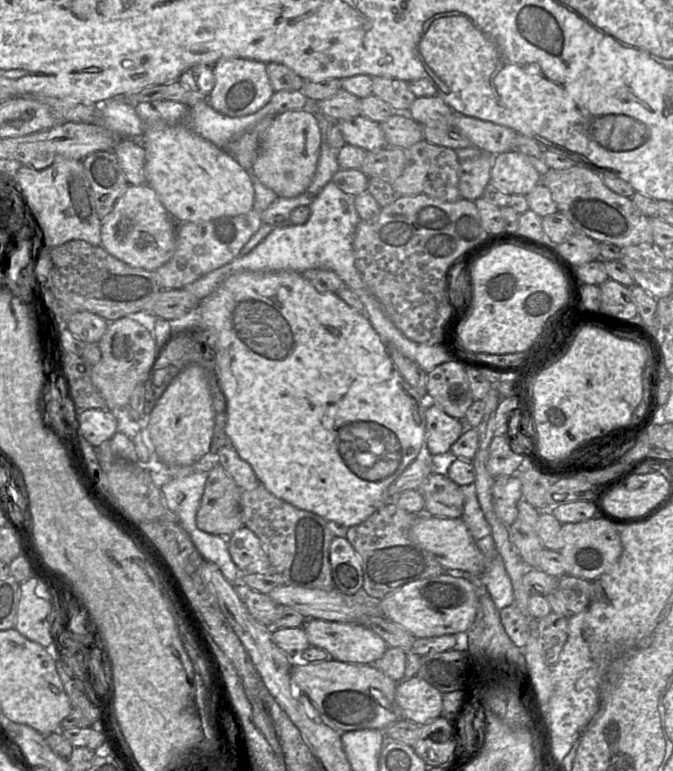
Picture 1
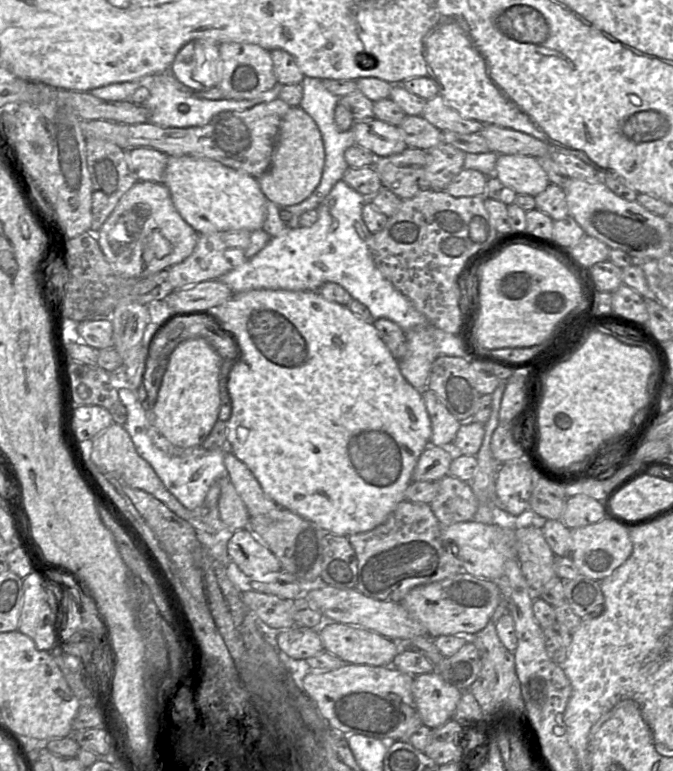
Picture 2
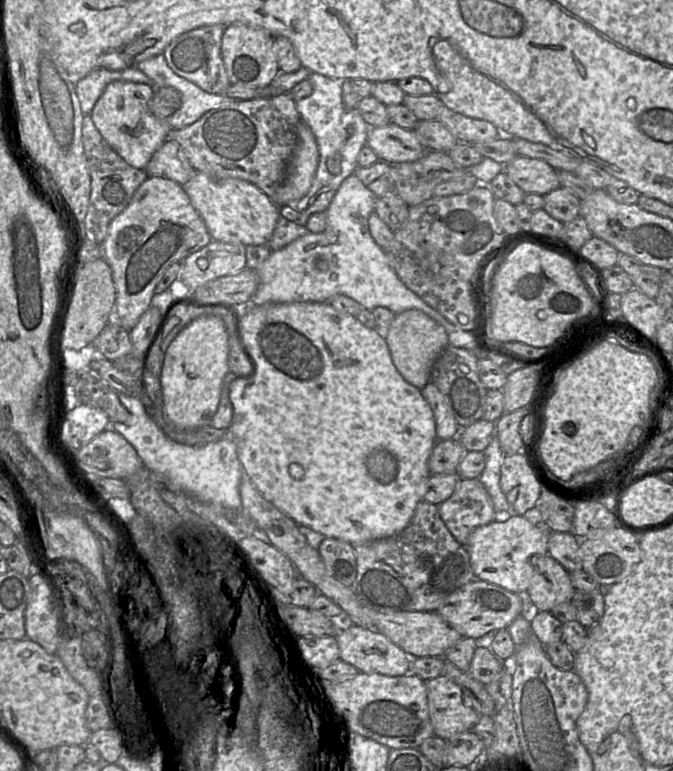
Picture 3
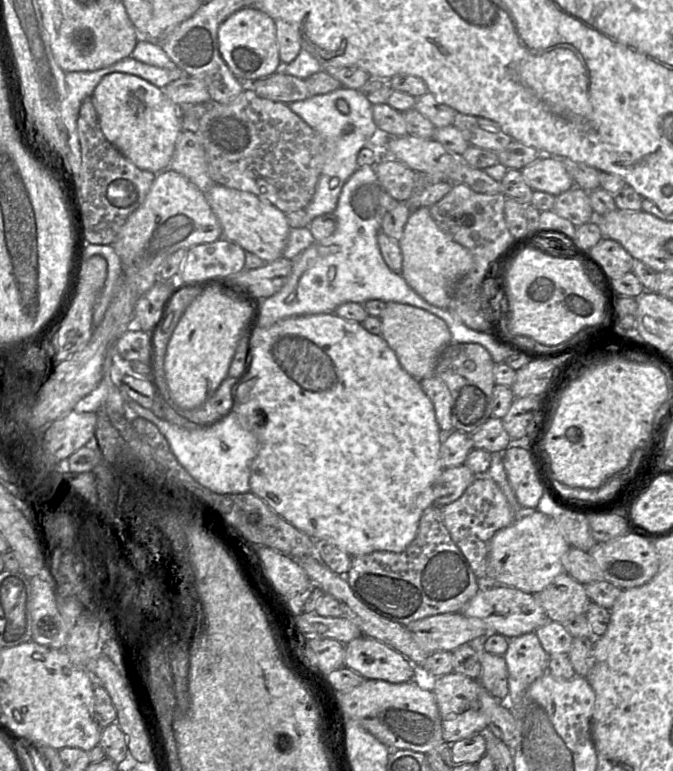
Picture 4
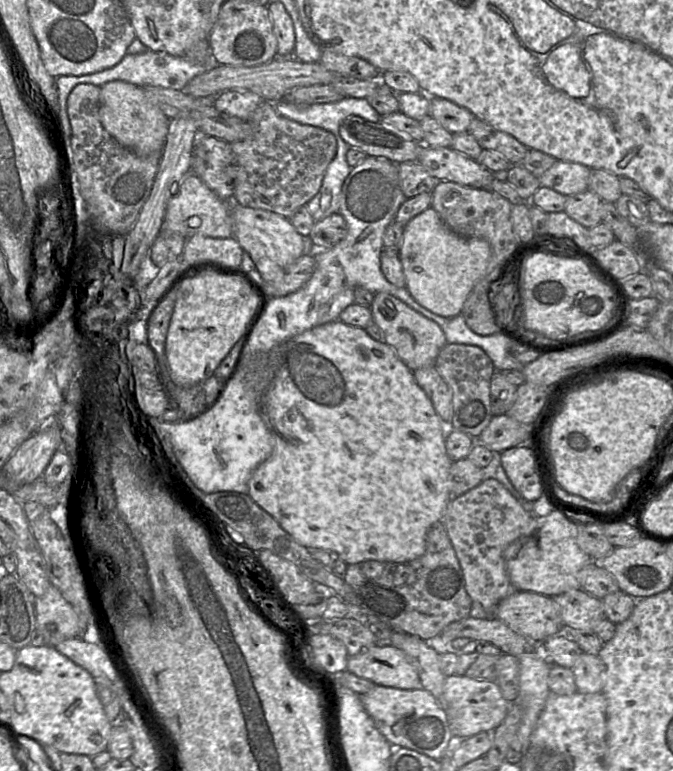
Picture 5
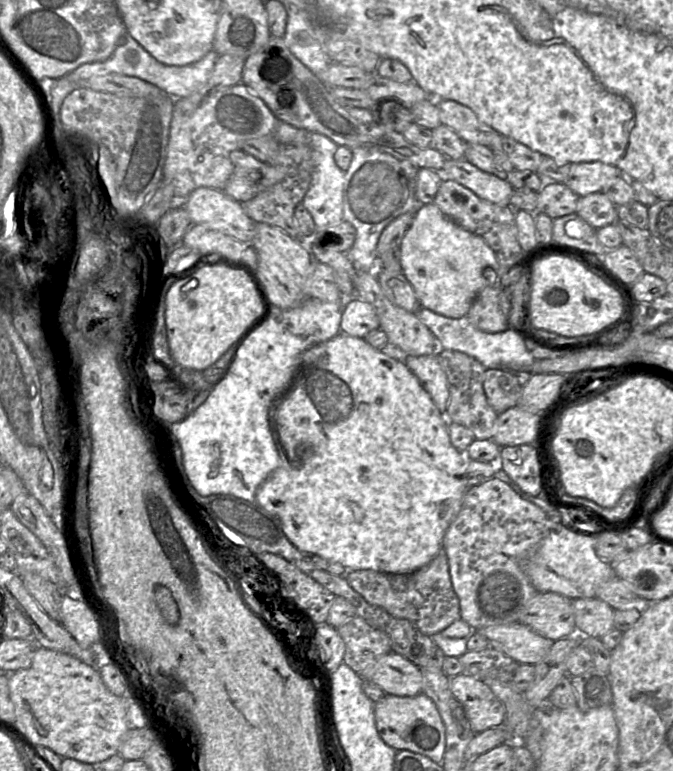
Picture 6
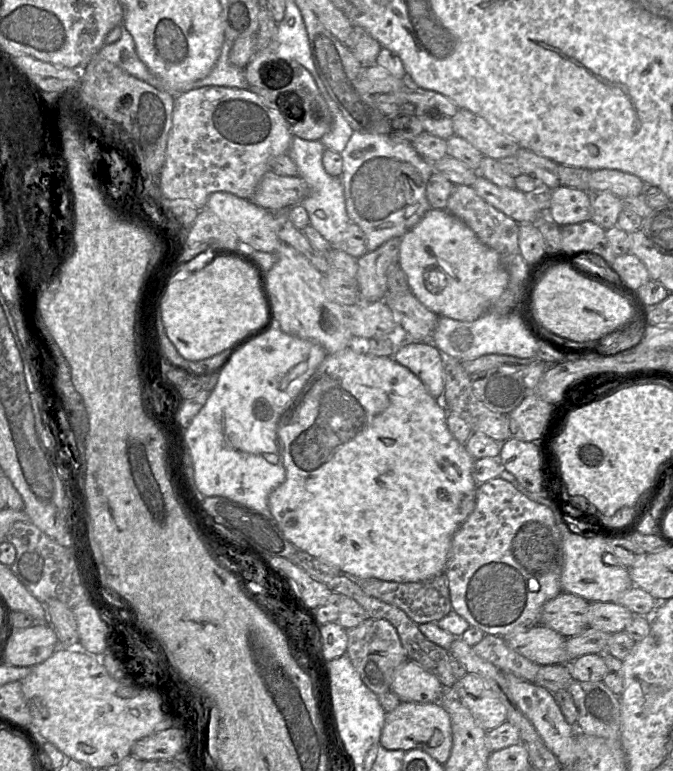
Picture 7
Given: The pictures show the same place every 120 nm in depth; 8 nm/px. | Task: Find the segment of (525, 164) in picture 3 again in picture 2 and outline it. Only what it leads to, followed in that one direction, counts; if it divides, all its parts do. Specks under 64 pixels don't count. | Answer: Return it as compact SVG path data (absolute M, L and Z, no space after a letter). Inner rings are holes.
M498 155L492 176L518 195L536 197L550 185L546 172L532 156Z

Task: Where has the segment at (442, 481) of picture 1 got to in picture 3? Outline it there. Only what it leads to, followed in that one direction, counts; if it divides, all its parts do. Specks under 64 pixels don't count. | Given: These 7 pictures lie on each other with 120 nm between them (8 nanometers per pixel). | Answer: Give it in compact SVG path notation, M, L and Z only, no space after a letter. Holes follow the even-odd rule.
M460 478L452 496L438 505L441 519L461 545L467 545L471 533L495 520L489 494L479 478Z

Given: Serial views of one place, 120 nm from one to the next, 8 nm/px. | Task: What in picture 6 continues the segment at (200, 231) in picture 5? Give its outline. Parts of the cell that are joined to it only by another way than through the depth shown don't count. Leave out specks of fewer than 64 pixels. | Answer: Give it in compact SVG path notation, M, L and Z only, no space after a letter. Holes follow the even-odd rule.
M200 187L184 201L192 224L213 227L235 239L250 244L255 235L255 222L246 214L243 205L223 190Z

